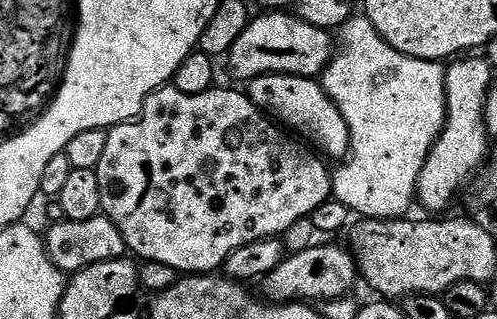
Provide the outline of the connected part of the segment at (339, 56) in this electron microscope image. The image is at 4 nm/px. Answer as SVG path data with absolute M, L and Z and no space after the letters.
M352 16L347 23L338 31L337 34L337 53L331 59L331 63L327 65L326 70L321 75L323 83L323 91L334 100L337 108L341 112L341 116L345 116L345 124L349 124L349 136L351 137L351 153L347 155L343 166L333 174L333 197L341 204L345 204L351 209L352 215L358 216L363 220L382 220L385 218L402 218L408 212L411 202L416 201L417 187L419 185L419 177L421 176L421 168L425 168L427 157L433 147L435 141L438 140L439 134L443 130L444 124L447 123L447 93L445 92L445 80L447 79L447 71L442 61L430 62L424 58L414 58L413 56L405 56L401 52L397 52L397 48L393 48L386 40L378 34L373 28L373 24L366 16Z

